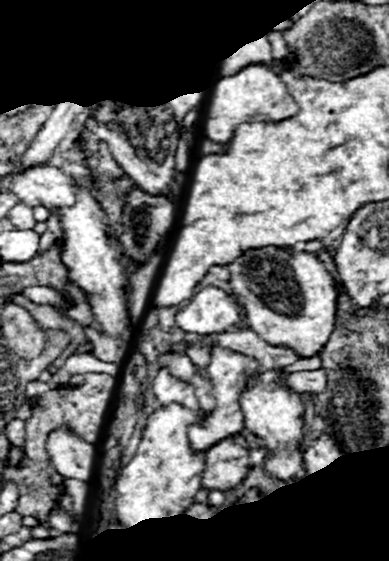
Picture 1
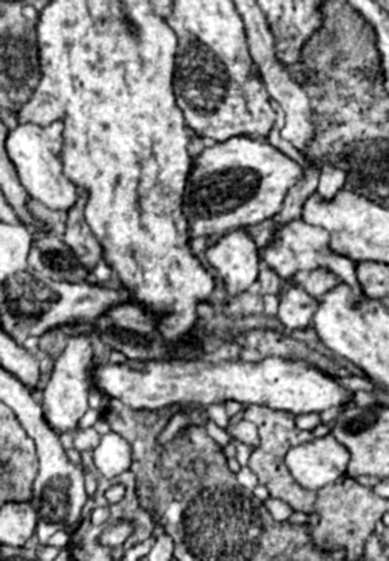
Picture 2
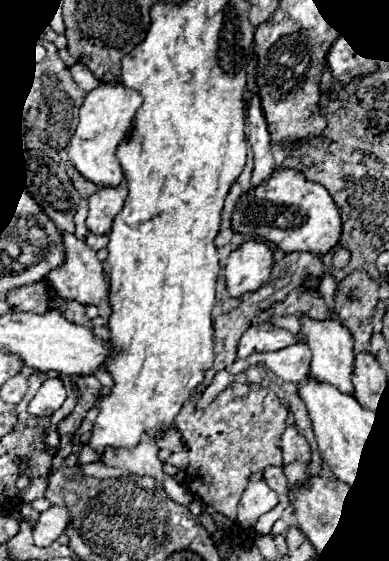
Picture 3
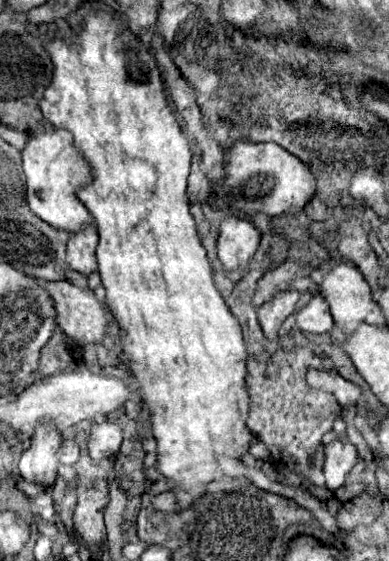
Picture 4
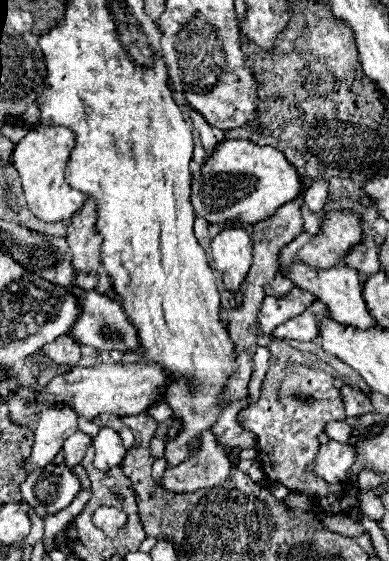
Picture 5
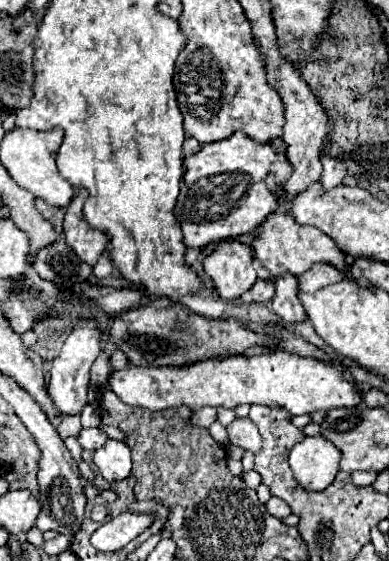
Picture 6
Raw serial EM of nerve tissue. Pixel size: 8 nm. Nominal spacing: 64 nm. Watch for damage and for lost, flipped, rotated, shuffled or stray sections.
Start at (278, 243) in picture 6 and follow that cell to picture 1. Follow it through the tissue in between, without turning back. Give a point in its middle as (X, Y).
(226, 373)

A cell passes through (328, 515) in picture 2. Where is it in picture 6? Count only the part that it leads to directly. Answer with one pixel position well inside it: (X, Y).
(336, 524)

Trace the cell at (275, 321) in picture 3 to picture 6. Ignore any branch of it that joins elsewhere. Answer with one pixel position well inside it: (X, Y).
(263, 290)

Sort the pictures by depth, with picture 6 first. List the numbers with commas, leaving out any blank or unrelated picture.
6, 2, 1, 5, 3, 4

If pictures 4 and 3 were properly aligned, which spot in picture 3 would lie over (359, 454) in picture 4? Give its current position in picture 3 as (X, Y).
(281, 504)

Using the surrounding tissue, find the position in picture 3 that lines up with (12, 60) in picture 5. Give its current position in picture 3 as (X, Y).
(116, 8)

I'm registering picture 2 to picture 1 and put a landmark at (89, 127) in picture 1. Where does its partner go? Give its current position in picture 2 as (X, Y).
(13, 354)

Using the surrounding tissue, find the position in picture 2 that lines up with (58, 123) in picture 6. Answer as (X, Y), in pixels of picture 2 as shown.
(58, 118)

